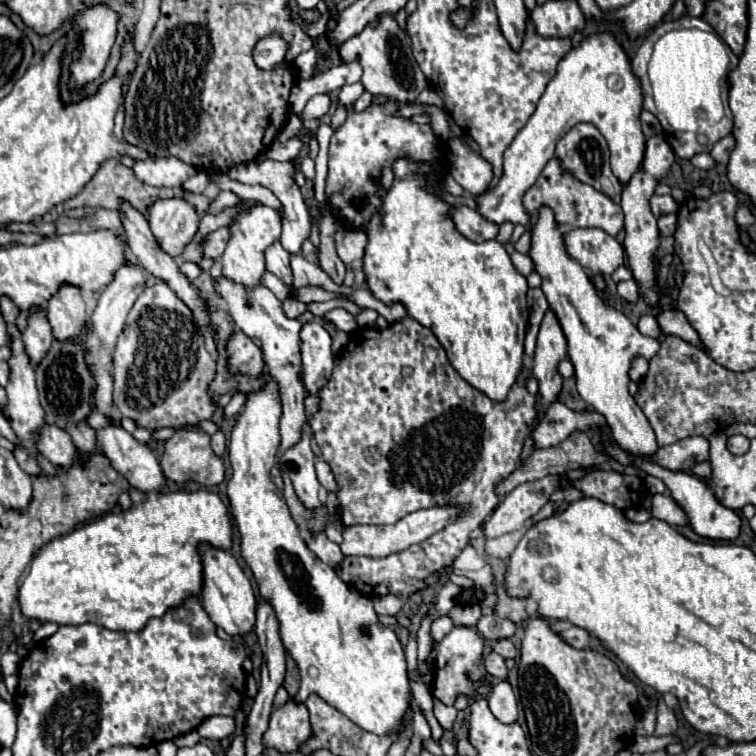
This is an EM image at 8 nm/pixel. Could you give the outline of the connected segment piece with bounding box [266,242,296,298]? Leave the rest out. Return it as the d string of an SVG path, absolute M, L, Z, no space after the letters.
M274 242L270 250L266 250L266 268L274 276L278 276L290 290L288 298L296 298L296 286L294 286L294 276L290 268L290 254L282 248L280 242Z

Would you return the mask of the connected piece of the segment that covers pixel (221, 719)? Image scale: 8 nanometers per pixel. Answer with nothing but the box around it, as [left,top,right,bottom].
[198,716,236,740]

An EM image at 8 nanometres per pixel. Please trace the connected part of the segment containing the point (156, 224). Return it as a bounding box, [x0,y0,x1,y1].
[148,196,200,258]

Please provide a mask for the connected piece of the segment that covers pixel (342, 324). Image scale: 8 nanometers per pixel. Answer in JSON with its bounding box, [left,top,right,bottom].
[326,308,358,332]

